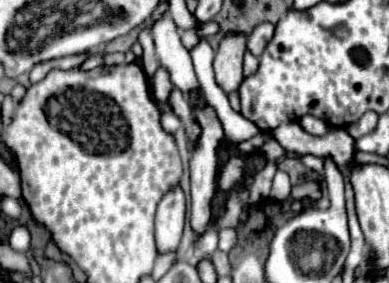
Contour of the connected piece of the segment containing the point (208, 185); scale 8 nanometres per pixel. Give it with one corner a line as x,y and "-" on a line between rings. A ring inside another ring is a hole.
205,105
203,109
195,109
195,119
199,121
203,133
191,151
191,229
193,229
195,237
201,237
207,231
207,225
211,221
211,199
217,192
219,163
215,149
223,139
223,127
221,127
215,111
209,105

